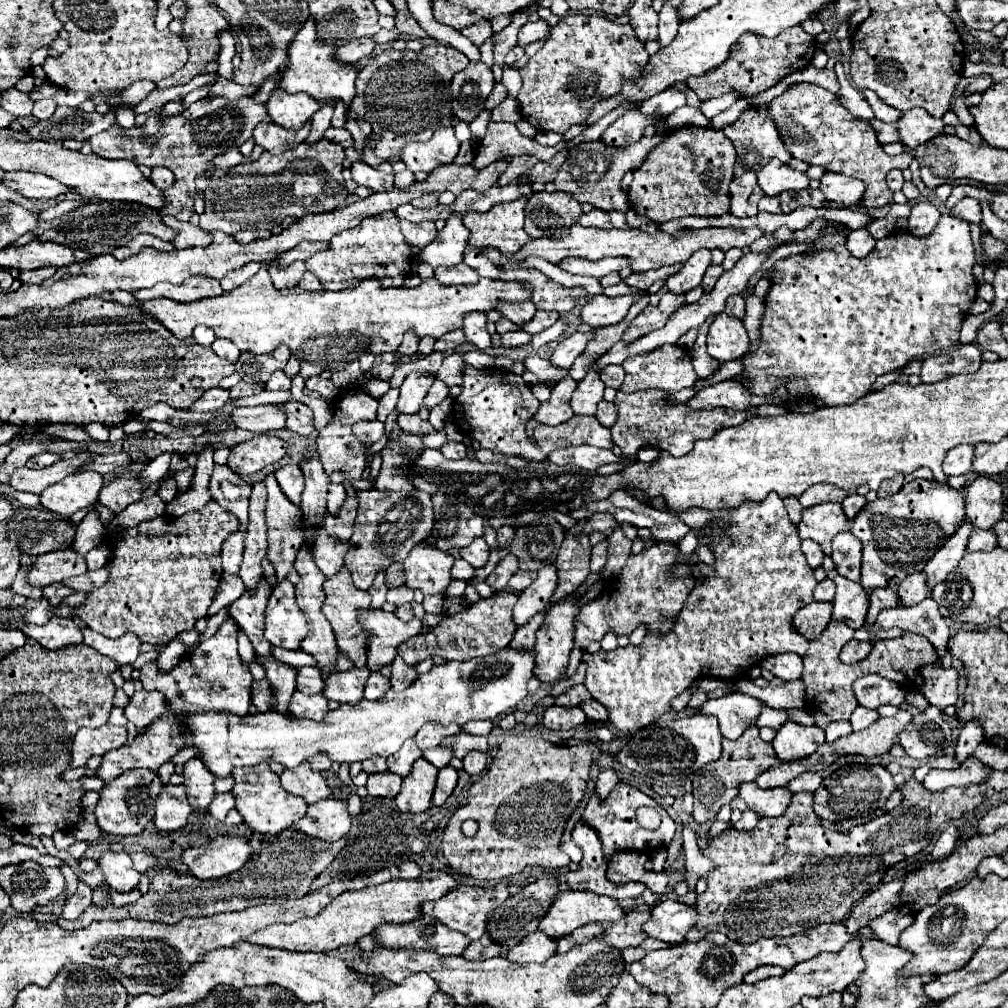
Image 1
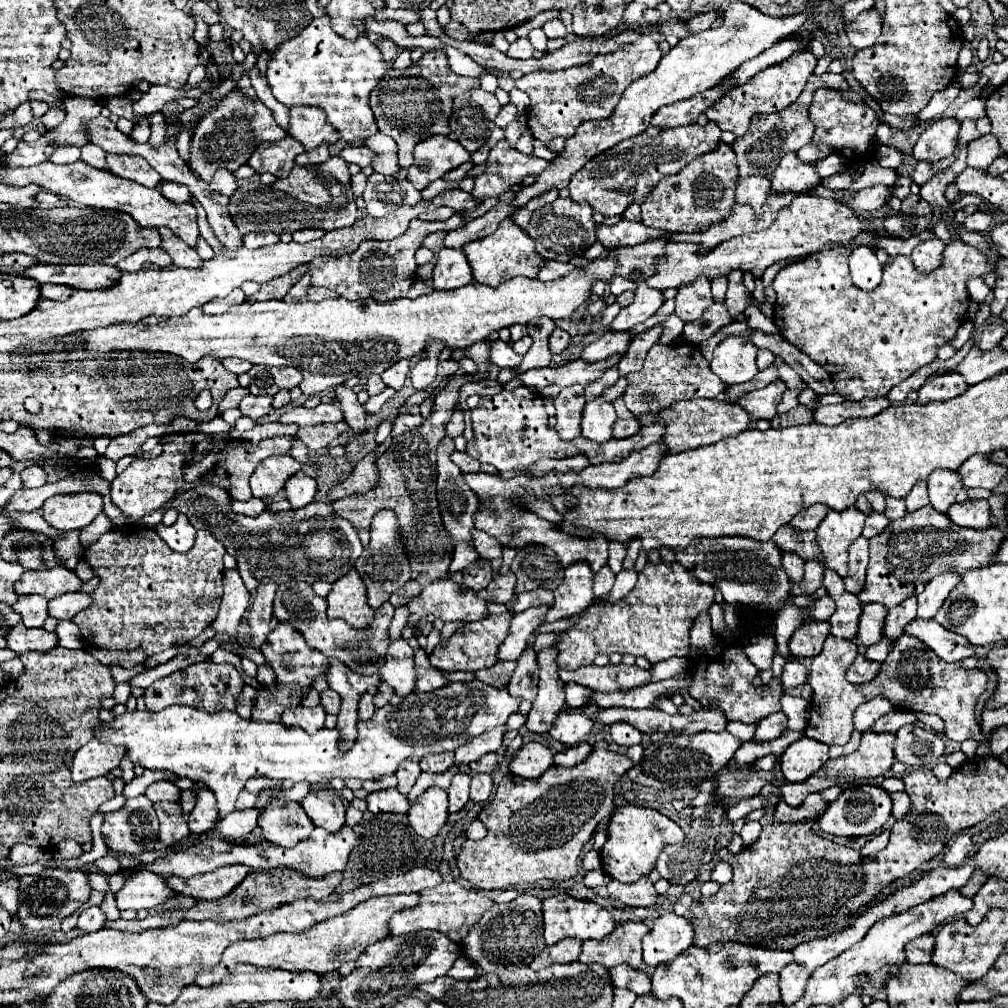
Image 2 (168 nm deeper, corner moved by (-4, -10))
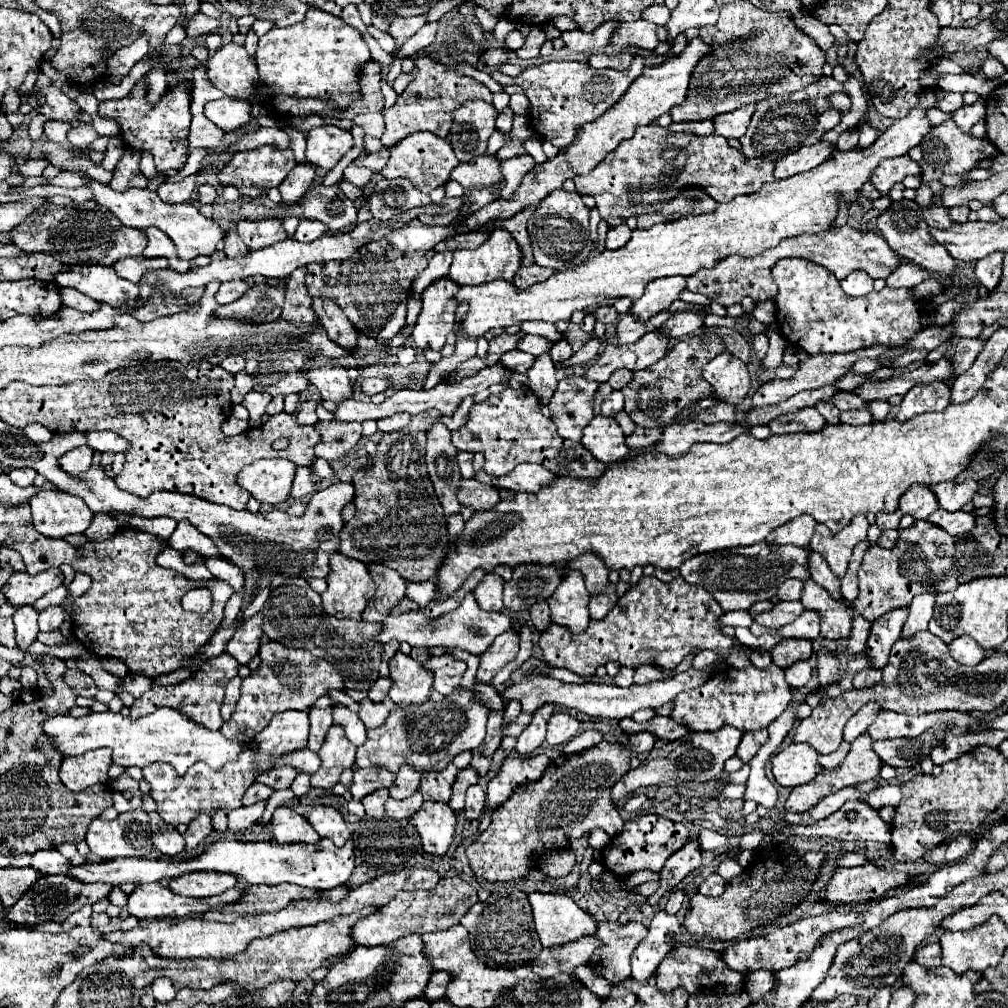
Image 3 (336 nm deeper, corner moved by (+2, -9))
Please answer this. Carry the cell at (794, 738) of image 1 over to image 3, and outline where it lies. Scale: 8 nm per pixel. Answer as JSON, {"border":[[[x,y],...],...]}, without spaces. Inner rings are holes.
{"border":[[[790,743],[772,757],[772,773],[782,787],[798,787],[812,781],[822,771],[818,753],[806,743]]]}

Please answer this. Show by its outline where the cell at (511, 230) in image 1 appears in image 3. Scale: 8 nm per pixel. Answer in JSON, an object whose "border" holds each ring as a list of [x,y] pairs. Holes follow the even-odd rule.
{"border":[[[494,229],[490,237],[478,247],[478,249],[456,249],[454,261],[450,267],[448,277],[458,285],[480,285],[494,279],[510,281],[522,267],[522,251],[520,245],[514,241],[514,237],[506,229]]]}

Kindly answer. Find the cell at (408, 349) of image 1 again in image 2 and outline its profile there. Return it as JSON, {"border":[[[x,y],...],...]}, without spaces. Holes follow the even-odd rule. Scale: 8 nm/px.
{"border":[[[402,360],[402,362],[396,362],[392,368],[388,368],[380,378],[386,382],[386,386],[400,390],[404,386],[404,380],[406,380],[410,368],[412,368],[410,360]]]}

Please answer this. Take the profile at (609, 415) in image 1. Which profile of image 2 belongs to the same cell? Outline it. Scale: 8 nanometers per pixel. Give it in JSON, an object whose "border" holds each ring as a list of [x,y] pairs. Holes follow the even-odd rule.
{"border":[[[626,418],[626,420],[618,420],[616,422],[616,428],[614,428],[614,432],[616,432],[616,440],[622,440],[622,438],[630,438],[630,436],[634,436],[634,434],[638,434],[640,432],[640,428],[642,428],[642,424],[640,424],[640,420],[636,420],[636,418]]]}

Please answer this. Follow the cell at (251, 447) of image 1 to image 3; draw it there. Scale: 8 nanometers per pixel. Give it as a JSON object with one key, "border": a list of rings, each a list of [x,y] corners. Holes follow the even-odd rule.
{"border":[[[258,459],[238,473],[238,485],[260,503],[278,505],[286,501],[296,465],[288,459]]]}

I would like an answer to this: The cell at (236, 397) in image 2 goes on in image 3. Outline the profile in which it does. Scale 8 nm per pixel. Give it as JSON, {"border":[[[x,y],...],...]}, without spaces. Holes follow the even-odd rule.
{"border":[[[240,371],[238,375],[234,375],[234,387],[230,391],[230,397],[232,397],[232,403],[242,403],[244,395],[252,389],[252,381],[250,381],[250,375],[246,371]]]}

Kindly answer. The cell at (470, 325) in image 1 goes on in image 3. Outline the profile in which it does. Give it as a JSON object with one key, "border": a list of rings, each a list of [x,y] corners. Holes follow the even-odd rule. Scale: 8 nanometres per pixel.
{"border":[[[512,349],[512,351],[502,355],[500,363],[506,365],[508,369],[514,369],[516,373],[526,373],[530,369],[530,365],[534,363],[534,355],[528,355],[528,353],[522,353],[518,349]]]}

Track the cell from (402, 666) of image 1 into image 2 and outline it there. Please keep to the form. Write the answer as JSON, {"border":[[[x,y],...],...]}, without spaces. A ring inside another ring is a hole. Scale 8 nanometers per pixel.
{"border":[[[428,666],[426,668],[426,674],[418,676],[416,680],[416,692],[432,692],[436,688],[444,688],[452,684],[448,678],[446,678],[446,672],[436,668],[436,666]]]}

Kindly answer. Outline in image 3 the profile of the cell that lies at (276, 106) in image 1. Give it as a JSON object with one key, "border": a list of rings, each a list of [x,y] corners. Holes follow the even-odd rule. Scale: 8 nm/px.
{"border":[[[322,125],[308,131],[306,137],[306,159],[322,169],[332,169],[338,159],[354,145],[348,129],[336,125]]]}

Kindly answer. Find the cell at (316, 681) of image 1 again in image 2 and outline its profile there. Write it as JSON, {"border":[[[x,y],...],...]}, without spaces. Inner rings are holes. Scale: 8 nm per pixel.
{"border":[[[326,690],[322,692],[322,706],[328,714],[338,714],[340,710],[340,696],[334,690]]]}

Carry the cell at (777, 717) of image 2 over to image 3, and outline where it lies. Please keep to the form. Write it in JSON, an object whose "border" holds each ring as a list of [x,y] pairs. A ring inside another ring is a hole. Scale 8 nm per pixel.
{"border":[[[762,729],[762,731],[750,731],[750,733],[744,733],[740,745],[738,745],[738,751],[736,755],[748,763],[756,753],[758,749],[768,741],[768,729]]]}

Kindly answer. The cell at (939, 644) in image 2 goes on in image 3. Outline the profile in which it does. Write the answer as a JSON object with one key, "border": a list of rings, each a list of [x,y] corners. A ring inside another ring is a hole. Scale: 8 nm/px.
{"border":[[[964,635],[950,641],[948,649],[950,649],[950,655],[962,665],[976,665],[976,663],[980,663],[984,659],[982,647],[974,639],[964,637]]]}

